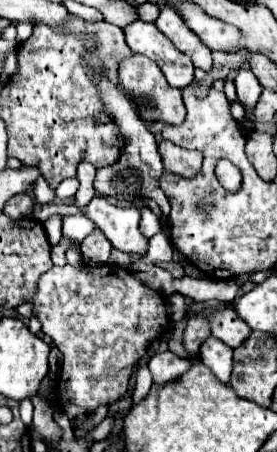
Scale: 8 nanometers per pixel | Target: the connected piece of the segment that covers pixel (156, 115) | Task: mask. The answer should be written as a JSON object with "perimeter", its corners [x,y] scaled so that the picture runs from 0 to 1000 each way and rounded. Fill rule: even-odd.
{"perimeter":[[[477,122],[469,131],[455,131],[440,144],[433,144],[433,184],[448,188],[448,197],[477,201],[484,210],[505,210],[505,215],[542,215],[549,228],[563,237],[520,237],[505,232],[505,259],[534,272],[556,272],[556,268],[592,268],[592,272],[614,272],[614,277],[650,277],[671,259],[671,237],[664,237],[664,223],[657,223],[657,201],[650,197],[621,197],[606,188],[606,179],[592,175],[578,148],[520,126],[520,122]]]}

